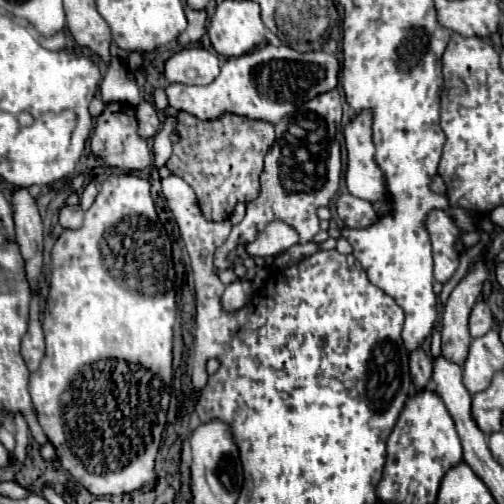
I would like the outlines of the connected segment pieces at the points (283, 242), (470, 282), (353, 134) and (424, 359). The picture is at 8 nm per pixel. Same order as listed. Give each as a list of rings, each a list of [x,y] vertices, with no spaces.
[[[274,220],[266,226],[266,230],[262,234],[258,234],[258,238],[252,242],[252,244],[260,244],[260,246],[276,246],[276,254],[282,254],[286,252],[290,246],[298,244],[300,238],[298,238],[298,232],[280,222],[280,220]]]
[[[478,264],[452,290],[442,312],[442,356],[454,364],[464,364],[472,336],[468,332],[470,310],[488,278],[488,268]]]
[[[362,110],[346,128],[347,169],[346,186],[356,198],[378,202],[388,200],[384,174],[374,162],[372,144],[372,112]]]
[[[418,348],[410,354],[410,376],[412,376],[416,390],[424,390],[430,384],[432,360],[428,358],[428,354],[422,348]]]

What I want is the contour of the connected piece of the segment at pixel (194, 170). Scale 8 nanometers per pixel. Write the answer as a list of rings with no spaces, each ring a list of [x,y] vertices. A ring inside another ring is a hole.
[[[180,112],[178,116],[178,124],[176,124],[176,132],[180,134],[180,142],[174,144],[174,152],[168,160],[168,168],[172,170],[172,174],[180,176],[182,180],[186,180],[198,196],[198,204],[204,212],[204,216],[208,220],[214,222],[222,222],[226,218],[230,218],[234,206],[238,202],[252,202],[258,192],[260,192],[260,172],[264,166],[264,156],[268,152],[268,148],[274,142],[274,126],[262,120],[248,120],[242,116],[234,116],[234,114],[224,114],[218,120],[198,120],[192,114]]]

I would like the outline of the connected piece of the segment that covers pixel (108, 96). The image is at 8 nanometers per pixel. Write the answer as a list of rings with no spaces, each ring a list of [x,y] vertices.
[[[112,58],[106,72],[106,84],[100,84],[100,92],[106,104],[130,102],[132,106],[138,106],[140,102],[140,90],[136,86],[136,80],[118,58]]]

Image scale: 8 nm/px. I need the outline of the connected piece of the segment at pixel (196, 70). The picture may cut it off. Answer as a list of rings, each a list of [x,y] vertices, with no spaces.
[[[186,48],[176,52],[164,68],[170,84],[210,84],[220,74],[220,60],[204,48]]]

